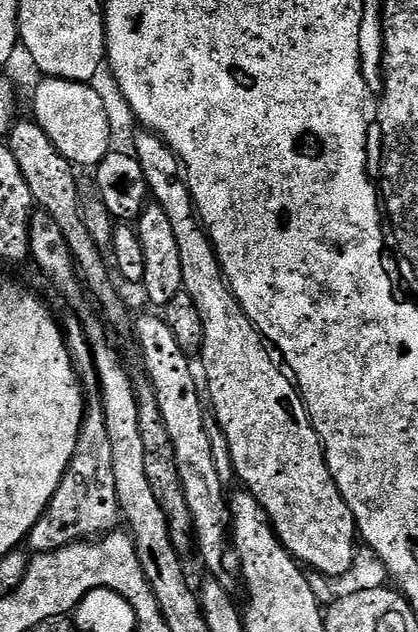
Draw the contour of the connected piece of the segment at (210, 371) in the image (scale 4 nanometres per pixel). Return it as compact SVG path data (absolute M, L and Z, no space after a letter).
M141 131L136 135L141 138L141 157L145 157L143 169L149 169L149 178L145 181L149 184L152 200L161 205L163 211L167 211L167 219L171 219L171 227L175 231L175 243L179 243L179 263L183 263L183 291L191 295L195 307L199 307L199 319L203 319L203 343L199 362L205 368L205 377L209 380L209 401L213 404L211 416L219 423L227 441L236 480L241 480L245 484L242 486L265 508L277 540L292 557L302 566L310 565L308 568L312 572L322 573L325 577L342 577L355 565L353 540L356 542L359 537L357 524L351 507L347 507L329 465L325 462L325 446L321 444L313 420L309 418L305 401L297 392L296 384L279 368L274 354L267 348L261 334L234 297L233 290L221 271L221 265L217 262L213 243L204 228L199 227L188 184L179 172L179 162L169 161L169 165L157 165L157 153L161 153L165 142L149 131Z

